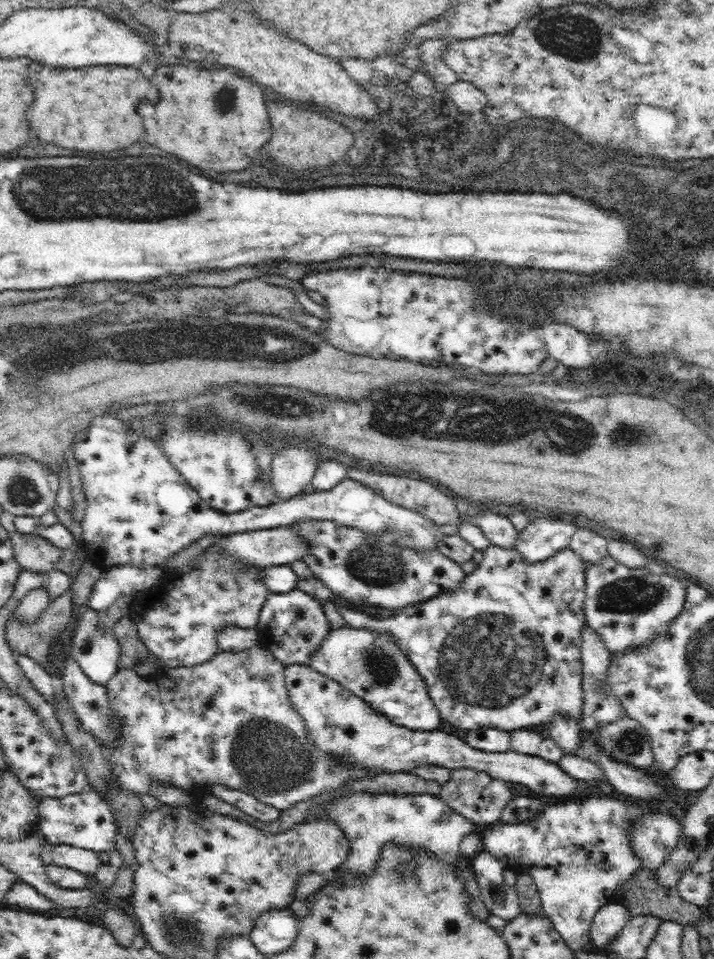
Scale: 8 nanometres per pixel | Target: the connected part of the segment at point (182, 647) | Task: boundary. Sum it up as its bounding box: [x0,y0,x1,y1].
[129,534,269,667]

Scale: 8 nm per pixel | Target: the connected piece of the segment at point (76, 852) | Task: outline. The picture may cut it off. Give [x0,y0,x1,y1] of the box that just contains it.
[52,845,102,875]

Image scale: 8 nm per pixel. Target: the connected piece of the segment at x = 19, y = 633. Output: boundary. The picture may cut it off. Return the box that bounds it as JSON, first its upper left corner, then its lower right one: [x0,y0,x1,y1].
[5,596,72,678]

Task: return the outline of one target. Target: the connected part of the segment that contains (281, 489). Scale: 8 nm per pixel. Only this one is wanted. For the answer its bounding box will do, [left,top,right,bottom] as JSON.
[271,444,320,500]

